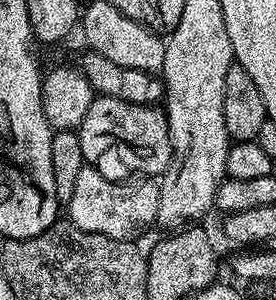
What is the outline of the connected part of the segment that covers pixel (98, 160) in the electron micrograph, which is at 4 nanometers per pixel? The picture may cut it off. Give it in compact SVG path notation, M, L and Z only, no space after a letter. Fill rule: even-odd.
M98 95L94 98L92 105L88 105L88 113L84 113L84 121L76 128L83 160L85 160L89 166L97 167L99 169L106 169L106 166L110 163L110 167L114 171L118 171L123 167L126 171L139 171L142 175L155 175L155 177L161 176L163 172L165 172L166 166L170 164L170 127L166 124L165 114L163 114L161 110L153 111L152 108L153 106L143 105L141 103L125 103L122 99L113 99L111 95Z

